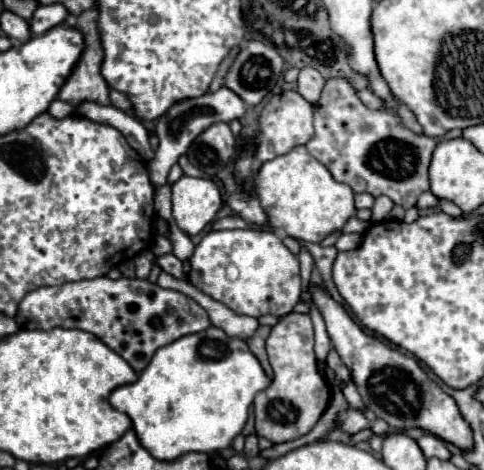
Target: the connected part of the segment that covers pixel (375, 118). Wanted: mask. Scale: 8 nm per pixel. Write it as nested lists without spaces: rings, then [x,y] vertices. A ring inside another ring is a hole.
[[[331,78],[327,80],[321,98],[317,100],[317,104],[313,104],[313,112],[315,112],[315,136],[305,144],[309,154],[319,160],[337,182],[347,184],[353,192],[355,186],[361,186],[361,192],[369,192],[373,196],[389,196],[395,204],[403,206],[405,210],[417,204],[417,198],[421,192],[429,190],[429,164],[431,164],[431,154],[437,146],[435,138],[429,136],[417,136],[411,130],[407,130],[399,116],[387,110],[369,110],[365,108],[365,104],[357,98],[355,88],[341,80],[341,78]]]

